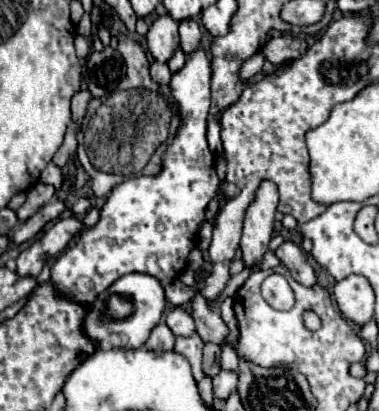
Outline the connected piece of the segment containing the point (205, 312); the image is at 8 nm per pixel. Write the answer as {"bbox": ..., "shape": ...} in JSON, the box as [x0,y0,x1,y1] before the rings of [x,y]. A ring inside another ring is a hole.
{"bbox":[192,293,228,345],"shape":[[[196,293],[192,299],[192,317],[196,321],[196,331],[202,337],[202,341],[214,341],[218,345],[224,343],[228,335],[228,327],[222,321],[222,317],[210,307],[208,299],[202,293]]]}

